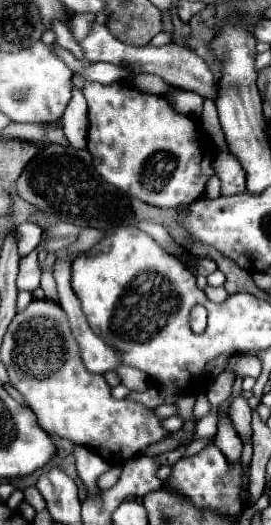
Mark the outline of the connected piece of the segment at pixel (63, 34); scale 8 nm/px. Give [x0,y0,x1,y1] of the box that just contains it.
[51,20,85,60]

